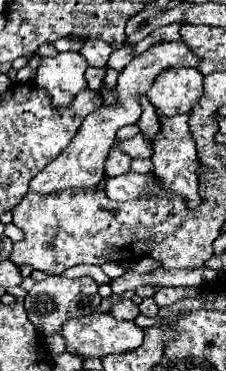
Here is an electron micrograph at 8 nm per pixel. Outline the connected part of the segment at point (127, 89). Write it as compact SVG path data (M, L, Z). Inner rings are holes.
M181 42L181 44L157 44L157 48L149 48L149 52L145 52L145 56L139 56L137 60L131 60L123 72L119 74L119 82L117 82L117 102L115 104L103 104L99 106L95 112L91 112L89 116L85 116L81 128L77 130L77 134L73 136L71 144L43 170L39 172L29 188L41 194L49 194L49 192L59 192L65 188L89 188L89 186L97 186L99 180L103 178L103 168L105 168L105 160L109 156L111 146L115 144L115 134L119 128L127 126L127 124L135 124L141 118L141 104L139 98L141 94L145 94L149 90L149 86L153 84L153 80L157 78L157 74L161 74L163 70L169 70L171 66L193 66L197 68L199 64L199 56L193 54L193 50Z

